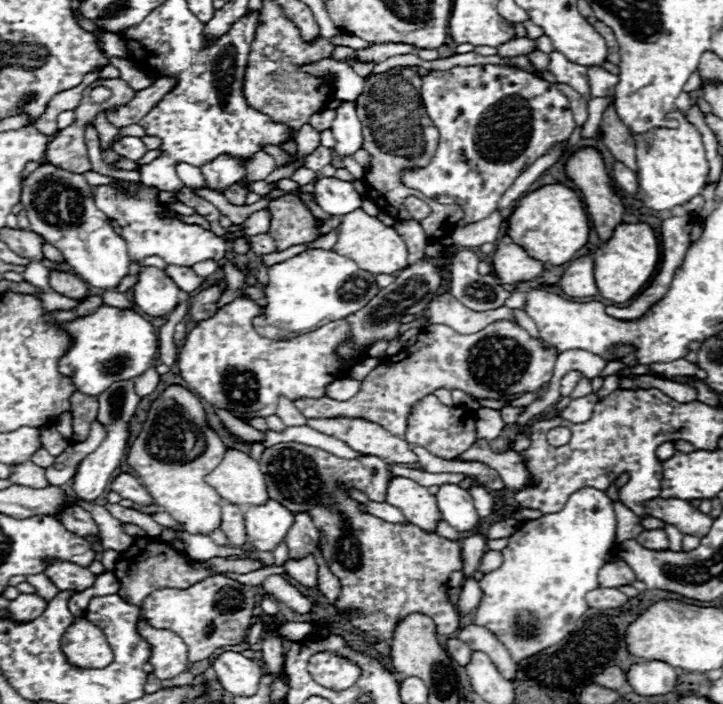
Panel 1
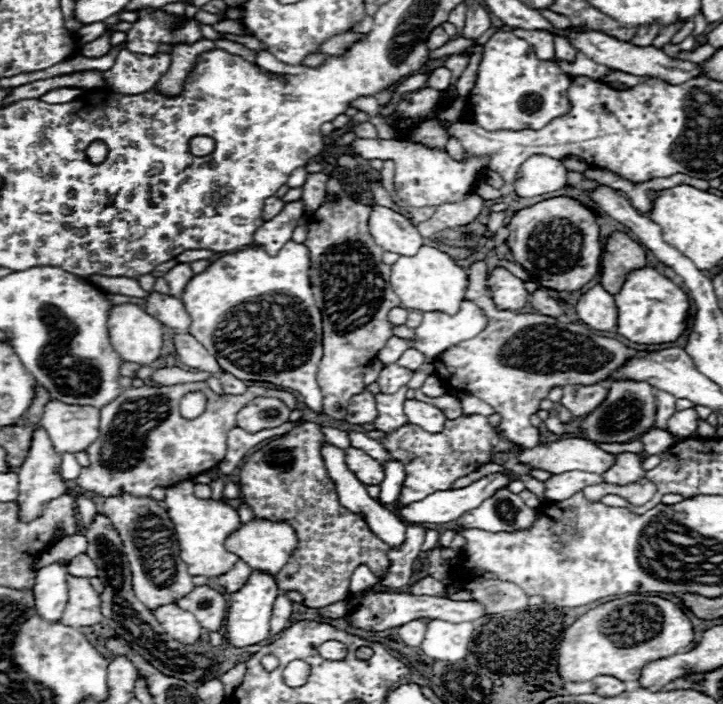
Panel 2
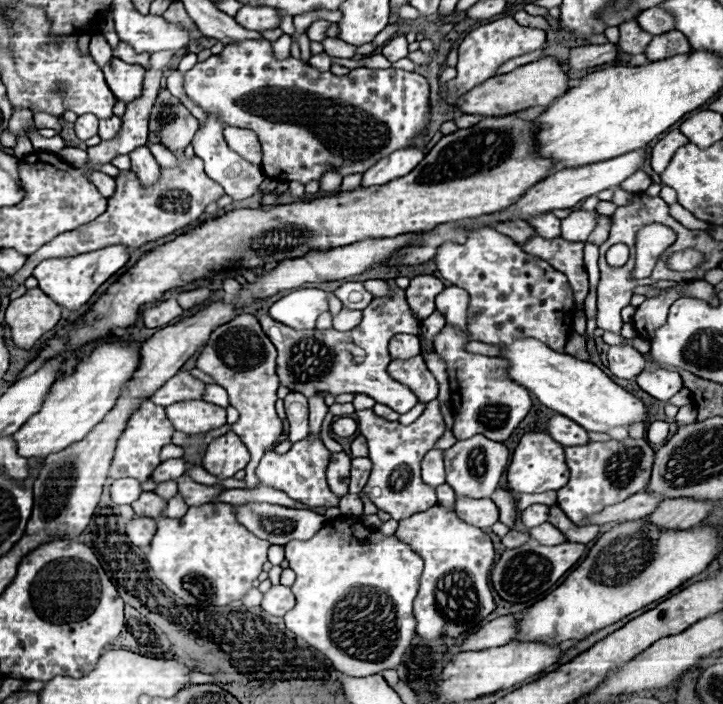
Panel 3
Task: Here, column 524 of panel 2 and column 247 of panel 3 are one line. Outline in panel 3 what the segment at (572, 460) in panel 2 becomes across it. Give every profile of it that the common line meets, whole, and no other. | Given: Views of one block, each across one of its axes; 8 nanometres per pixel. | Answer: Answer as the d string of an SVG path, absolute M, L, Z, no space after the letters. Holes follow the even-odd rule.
M228 432L210 442L202 466L220 480L226 480L232 478L238 470L244 470L248 460L250 452L244 448L242 440L234 432Z

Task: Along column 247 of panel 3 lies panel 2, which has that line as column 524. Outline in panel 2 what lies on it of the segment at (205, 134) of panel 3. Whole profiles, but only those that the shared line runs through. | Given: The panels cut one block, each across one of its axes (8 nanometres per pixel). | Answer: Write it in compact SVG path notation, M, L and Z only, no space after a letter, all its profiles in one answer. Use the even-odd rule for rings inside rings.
M530 156L520 164L512 190L518 198L534 198L560 190L566 184L566 168L550 156Z

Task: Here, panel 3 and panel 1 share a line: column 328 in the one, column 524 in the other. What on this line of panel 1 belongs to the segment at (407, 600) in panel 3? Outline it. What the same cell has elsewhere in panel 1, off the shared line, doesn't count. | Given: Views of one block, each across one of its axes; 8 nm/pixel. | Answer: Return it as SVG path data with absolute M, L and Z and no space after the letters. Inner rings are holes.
M592 486L574 492L560 512L524 520L502 550L502 566L480 580L484 598L474 624L488 628L516 664L558 644L574 632L576 622L588 610L584 596L600 586L598 572L616 544L616 514L610 498Z

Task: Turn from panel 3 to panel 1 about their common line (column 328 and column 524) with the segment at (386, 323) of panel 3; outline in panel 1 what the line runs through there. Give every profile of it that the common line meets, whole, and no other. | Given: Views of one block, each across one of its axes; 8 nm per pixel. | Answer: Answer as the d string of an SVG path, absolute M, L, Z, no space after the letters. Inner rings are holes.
M492 322L476 334L458 334L444 324L432 324L420 330L414 346L386 356L382 364L364 378L360 392L350 400L338 402L324 396L318 400L302 398L294 404L306 418L364 418L402 438L412 406L420 398L432 394L432 390L458 388L476 398L516 400L550 382L556 356L556 348L546 352L536 338L512 322Z

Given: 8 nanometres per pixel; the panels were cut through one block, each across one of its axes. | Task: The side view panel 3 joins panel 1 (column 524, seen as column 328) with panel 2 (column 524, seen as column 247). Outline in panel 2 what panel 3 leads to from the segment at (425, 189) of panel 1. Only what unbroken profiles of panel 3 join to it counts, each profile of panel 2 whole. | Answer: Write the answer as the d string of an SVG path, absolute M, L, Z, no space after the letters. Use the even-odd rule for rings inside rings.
M496 32L486 44L482 52L480 72L478 80L470 92L470 112L476 116L476 124L486 130L524 130L544 128L550 120L564 116L570 112L570 100L568 100L568 88L570 88L570 76L560 70L560 66L554 60L538 60L532 52L530 44L516 38L512 32Z

